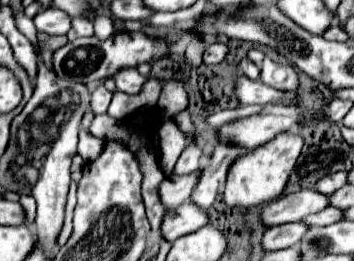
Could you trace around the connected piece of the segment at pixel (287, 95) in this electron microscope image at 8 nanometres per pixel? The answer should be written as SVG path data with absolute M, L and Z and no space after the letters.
M244 74L236 78L234 82L234 96L236 100L244 106L244 104L270 104L276 100L282 100L284 104L300 104L296 92L282 92L282 90L274 90L270 86L266 86L260 80L250 80Z

